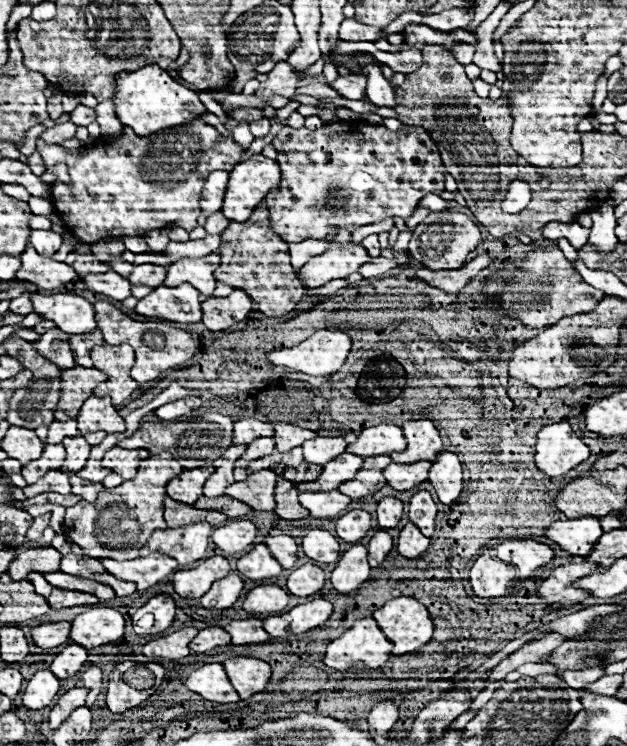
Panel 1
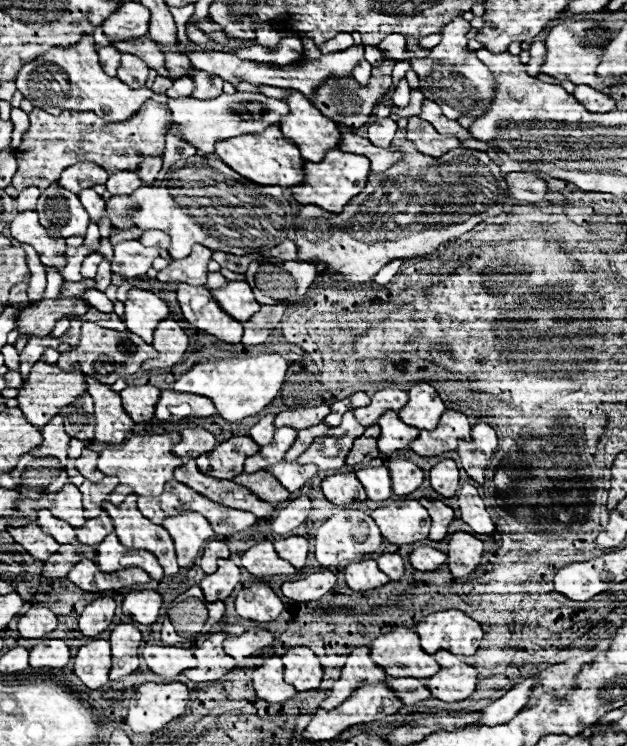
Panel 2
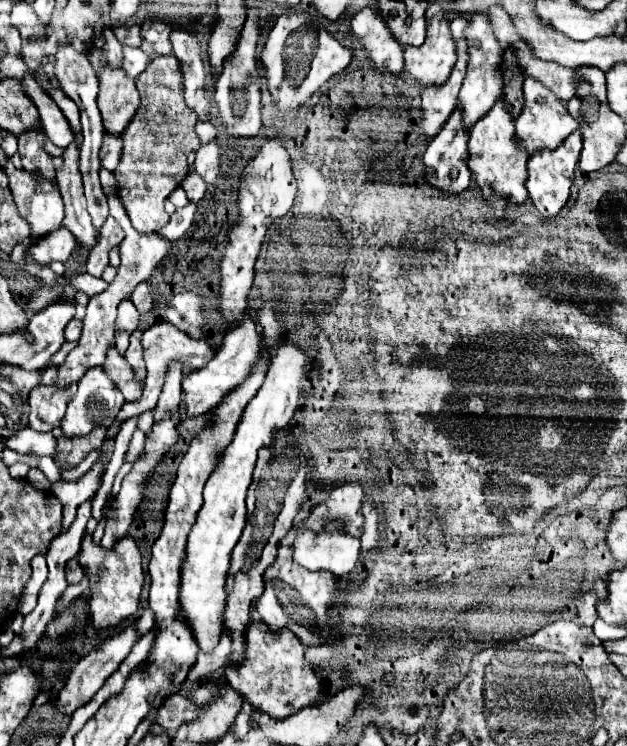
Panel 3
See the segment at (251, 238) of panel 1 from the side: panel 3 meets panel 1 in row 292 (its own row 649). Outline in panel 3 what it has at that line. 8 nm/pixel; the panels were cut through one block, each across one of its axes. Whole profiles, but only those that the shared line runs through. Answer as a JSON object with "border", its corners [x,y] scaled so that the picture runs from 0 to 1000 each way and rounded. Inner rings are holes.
{"border":[[[408,834],[408,853],[402,847],[396,850],[392,885],[380,893],[364,893],[360,909],[373,925],[389,930],[389,938],[396,938],[402,949],[443,962],[463,960],[463,954],[475,954],[475,949],[510,944],[514,936],[514,917],[488,887],[478,858],[463,845],[434,847],[421,834]]]}

